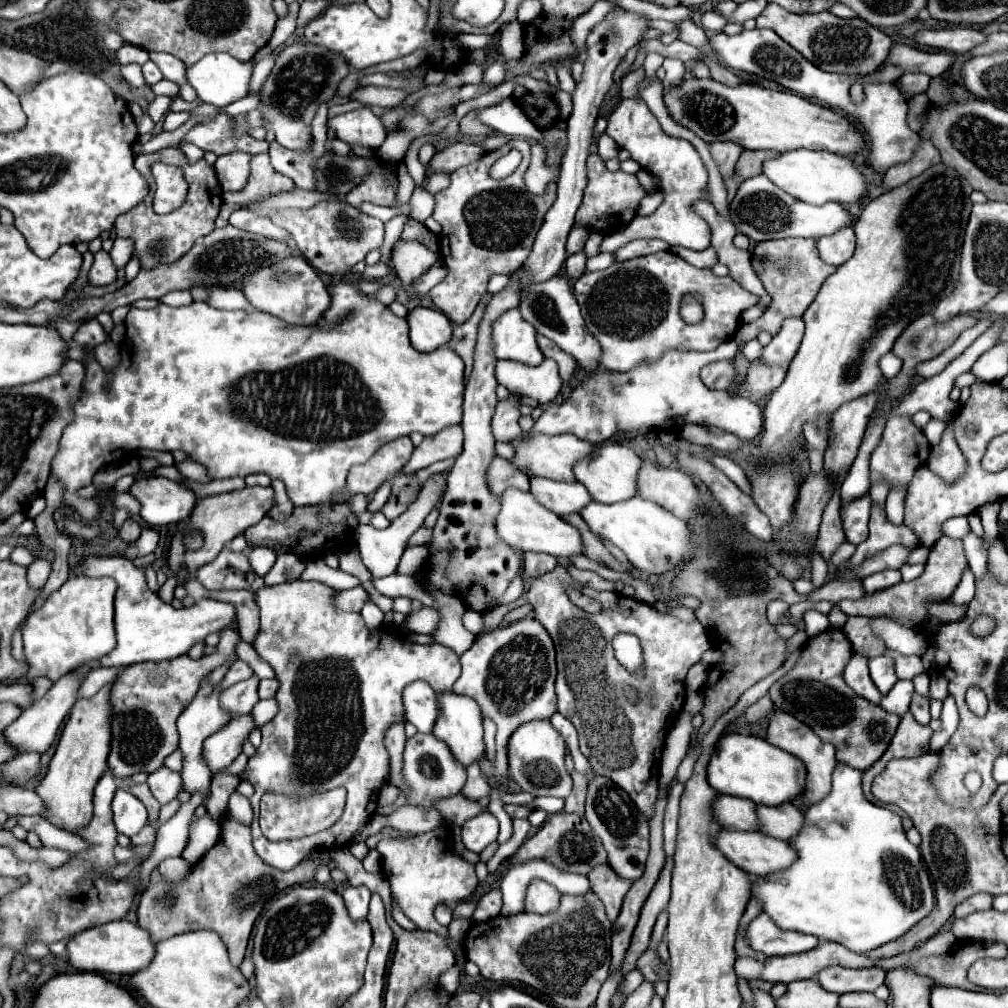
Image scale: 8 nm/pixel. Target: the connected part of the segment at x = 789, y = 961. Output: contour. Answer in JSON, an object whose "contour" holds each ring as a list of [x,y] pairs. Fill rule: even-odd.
{"contour":[[[820,941],[818,947],[806,951],[806,953],[798,953],[798,955],[784,955],[784,957],[770,957],[766,959],[766,963],[758,963],[750,957],[742,957],[742,959],[736,959],[734,963],[734,969],[736,969],[736,975],[746,979],[746,981],[752,981],[752,979],[764,979],[764,981],[770,981],[770,983],[792,983],[792,981],[798,981],[798,979],[804,979],[804,977],[792,977],[792,975],[816,975],[818,971],[830,967],[830,965],[840,965],[840,967],[874,967],[880,959],[872,959],[868,955],[860,955],[860,953],[854,953],[838,943],[830,943],[830,941]]]}

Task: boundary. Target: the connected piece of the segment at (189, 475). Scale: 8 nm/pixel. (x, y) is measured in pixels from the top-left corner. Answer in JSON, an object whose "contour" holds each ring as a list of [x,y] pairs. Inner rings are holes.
{"contour":[[[184,459],[184,461],[176,463],[176,467],[178,467],[180,475],[186,477],[186,479],[196,479],[196,481],[202,481],[202,483],[210,481],[208,475],[206,475],[206,469],[200,463],[192,461],[192,459]]]}

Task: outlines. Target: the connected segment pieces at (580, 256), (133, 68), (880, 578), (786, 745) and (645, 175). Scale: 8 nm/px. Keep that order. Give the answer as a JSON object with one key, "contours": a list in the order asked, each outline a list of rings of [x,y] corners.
{"contours":[[[[576,253],[572,257],[566,259],[566,275],[572,279],[578,279],[586,269],[586,255],[584,253]]],[[[132,63],[132,65],[128,65],[128,67],[120,67],[120,73],[122,73],[122,77],[124,77],[130,85],[134,85],[134,87],[144,87],[144,85],[146,85],[146,81],[144,81],[144,77],[142,77],[142,67],[136,65],[136,63]]],[[[886,569],[882,573],[874,573],[874,575],[866,577],[862,587],[864,587],[864,595],[870,595],[870,593],[876,593],[876,591],[882,591],[882,589],[890,589],[896,583],[900,583],[900,571]]],[[[774,711],[770,713],[770,719],[768,719],[768,729],[766,729],[766,741],[770,745],[776,745],[788,753],[792,753],[794,757],[798,757],[804,765],[806,765],[806,789],[804,793],[800,795],[800,803],[804,807],[810,807],[818,801],[822,801],[828,793],[830,793],[830,785],[832,785],[832,771],[836,767],[836,749],[834,745],[828,745],[824,741],[820,741],[818,735],[814,735],[814,731],[806,725],[806,723],[800,723],[796,717],[784,713],[784,711]]],[[[640,169],[636,174],[640,184],[648,193],[654,193],[654,191],[658,191],[660,189],[660,181],[658,181],[658,177],[654,177],[654,175],[650,175],[648,171],[644,171],[644,169]]]]}

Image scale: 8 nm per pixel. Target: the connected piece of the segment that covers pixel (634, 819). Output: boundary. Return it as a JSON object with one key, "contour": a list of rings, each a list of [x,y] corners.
{"contour":[[[596,777],[594,783],[588,785],[586,819],[594,833],[602,839],[610,855],[610,867],[624,879],[640,879],[648,855],[648,819],[640,813],[628,793],[624,793],[608,777]]]}

